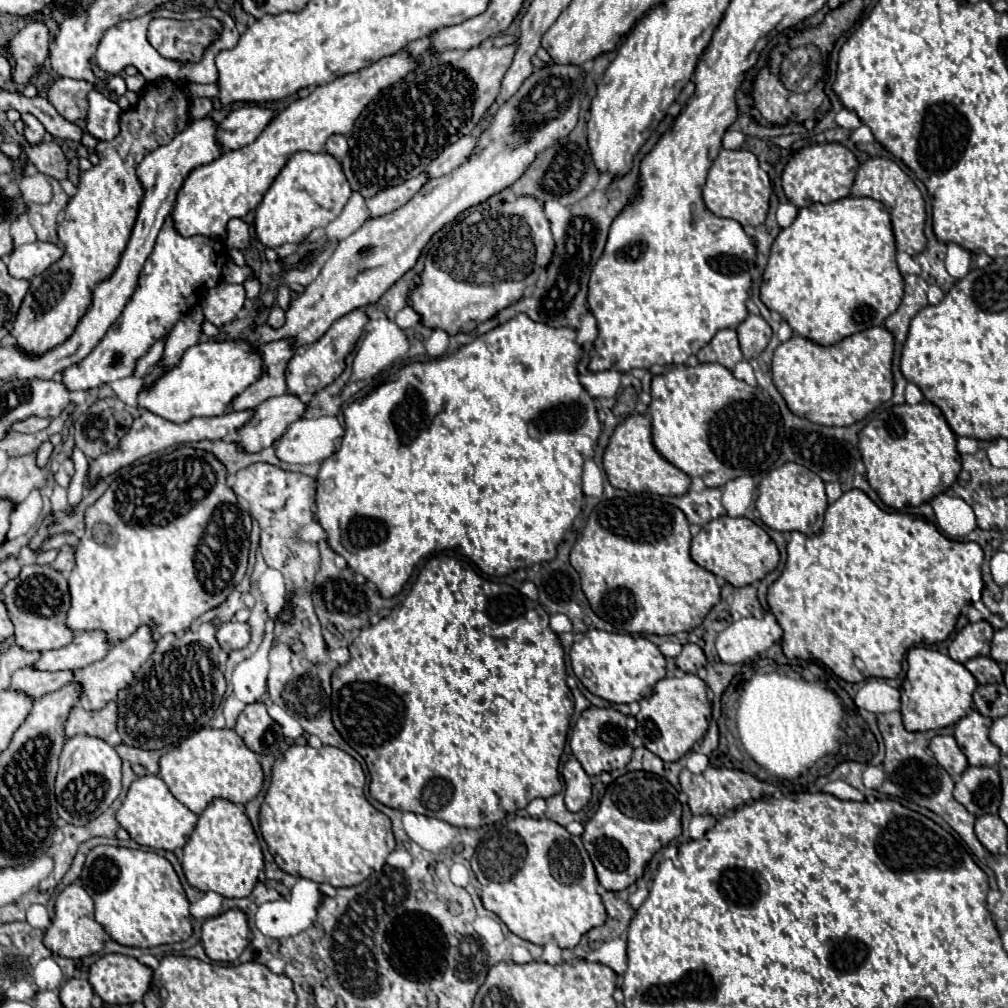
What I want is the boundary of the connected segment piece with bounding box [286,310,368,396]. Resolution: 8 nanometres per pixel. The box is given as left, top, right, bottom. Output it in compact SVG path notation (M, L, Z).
M352 310L346 316L342 316L340 320L336 320L330 330L318 338L316 342L298 348L298 352L292 356L288 370L286 370L286 384L290 388L292 394L302 396L306 392L318 392L322 388L326 388L328 384L332 384L346 368L346 356L354 350L358 338L364 332L364 326L368 324L368 316L364 310Z

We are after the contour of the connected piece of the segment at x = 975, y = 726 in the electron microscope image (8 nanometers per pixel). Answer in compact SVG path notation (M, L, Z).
M978 710L956 724L954 738L972 766L996 766L1000 760L1000 748L988 738L990 726L992 718L984 718Z

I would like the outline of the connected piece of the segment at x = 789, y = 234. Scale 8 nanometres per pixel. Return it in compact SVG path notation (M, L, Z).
M854 196L830 204L816 202L800 208L796 220L774 240L760 286L760 300L770 310L776 310L796 334L820 346L830 346L850 334L882 326L882 322L900 306L902 294L904 280L896 264L890 214L878 200Z

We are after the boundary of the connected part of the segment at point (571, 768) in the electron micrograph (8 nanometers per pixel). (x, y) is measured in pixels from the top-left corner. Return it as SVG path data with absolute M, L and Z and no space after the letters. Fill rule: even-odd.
M572 758L564 764L562 776L564 776L564 782L566 782L566 796L564 796L566 808L570 812L578 812L590 800L592 782L590 782L588 774L584 772L582 764L576 758Z

